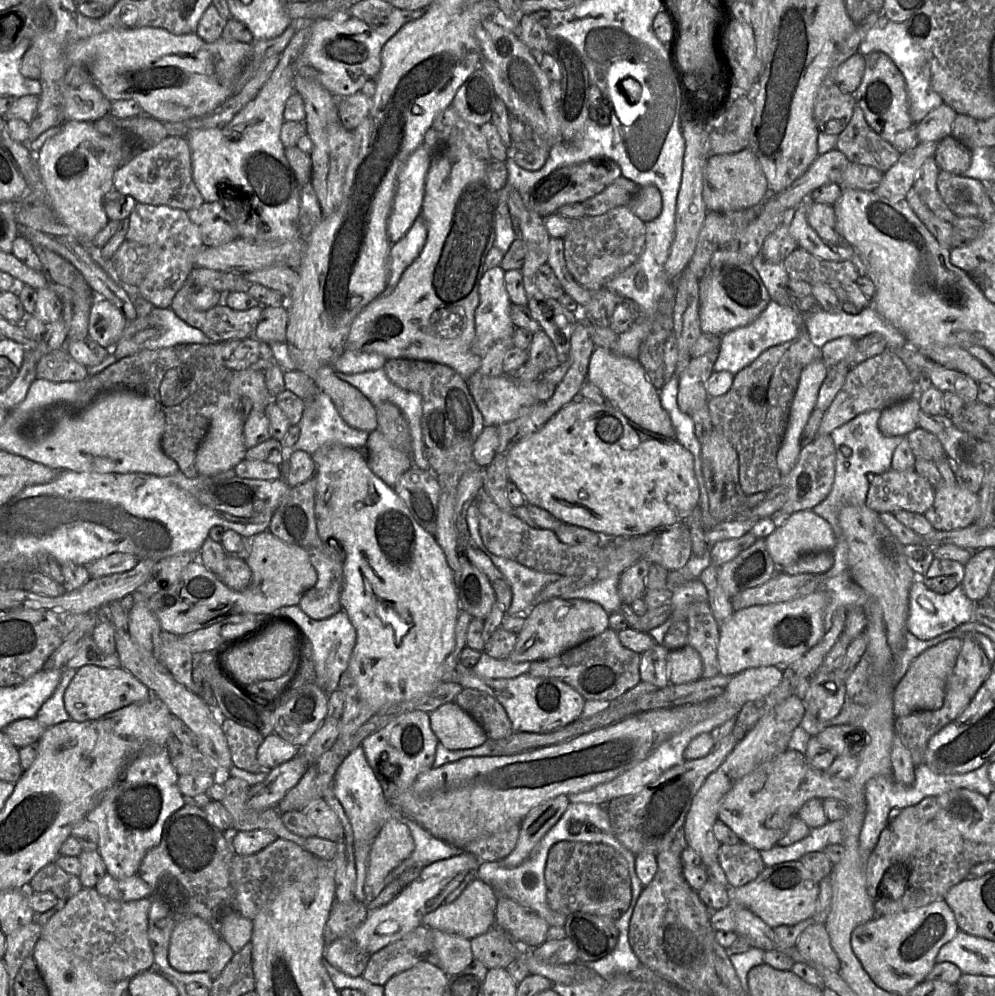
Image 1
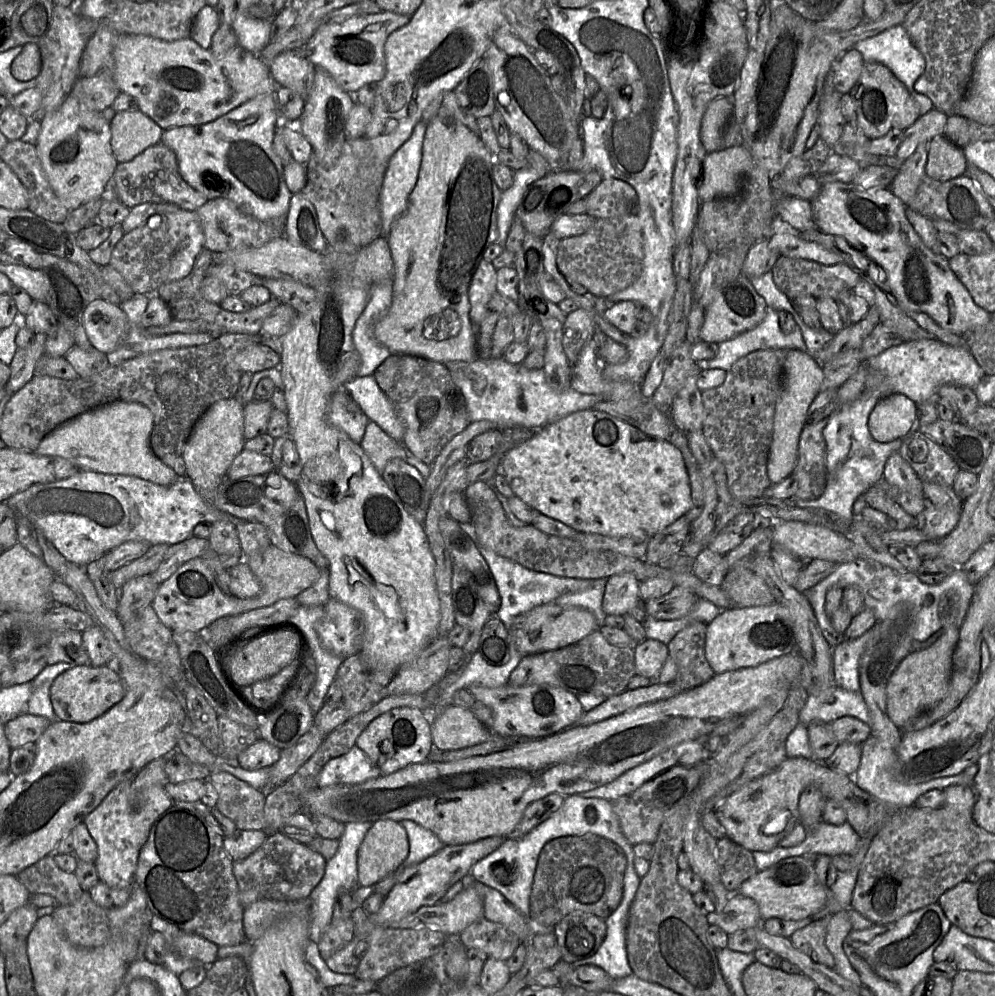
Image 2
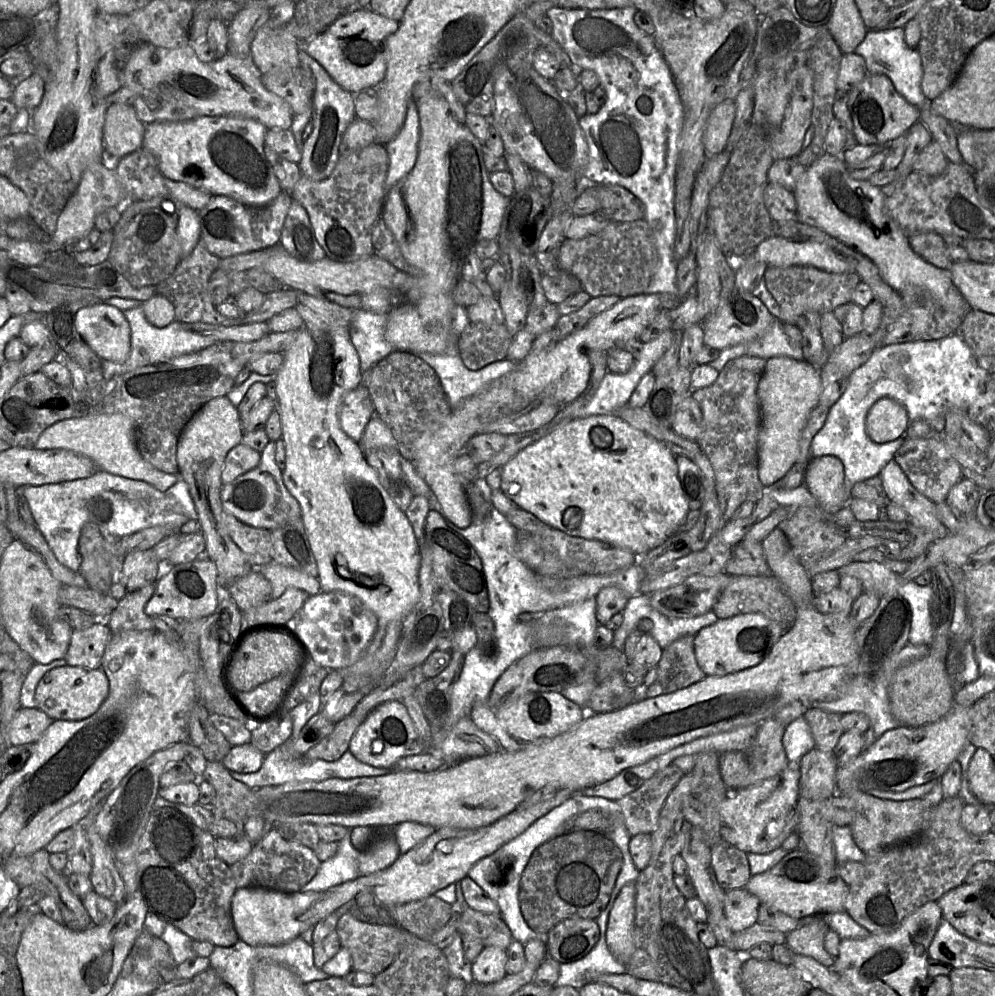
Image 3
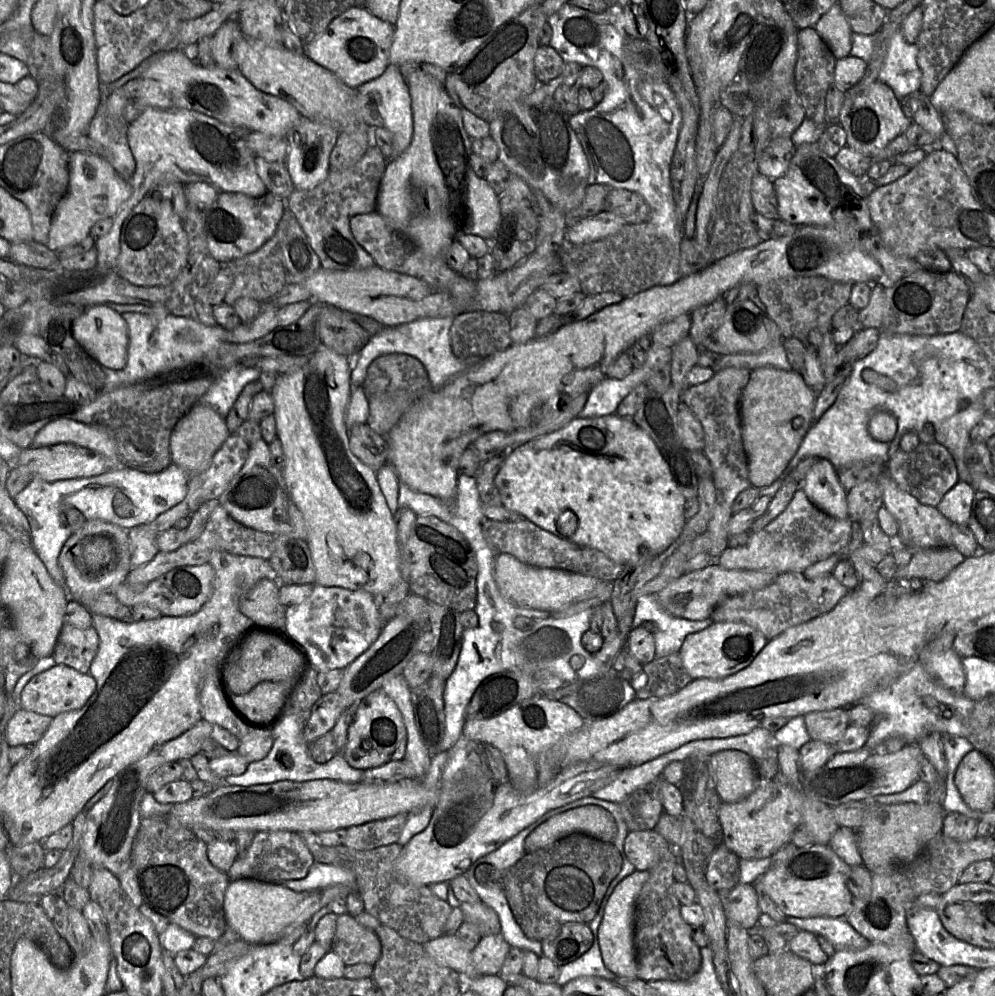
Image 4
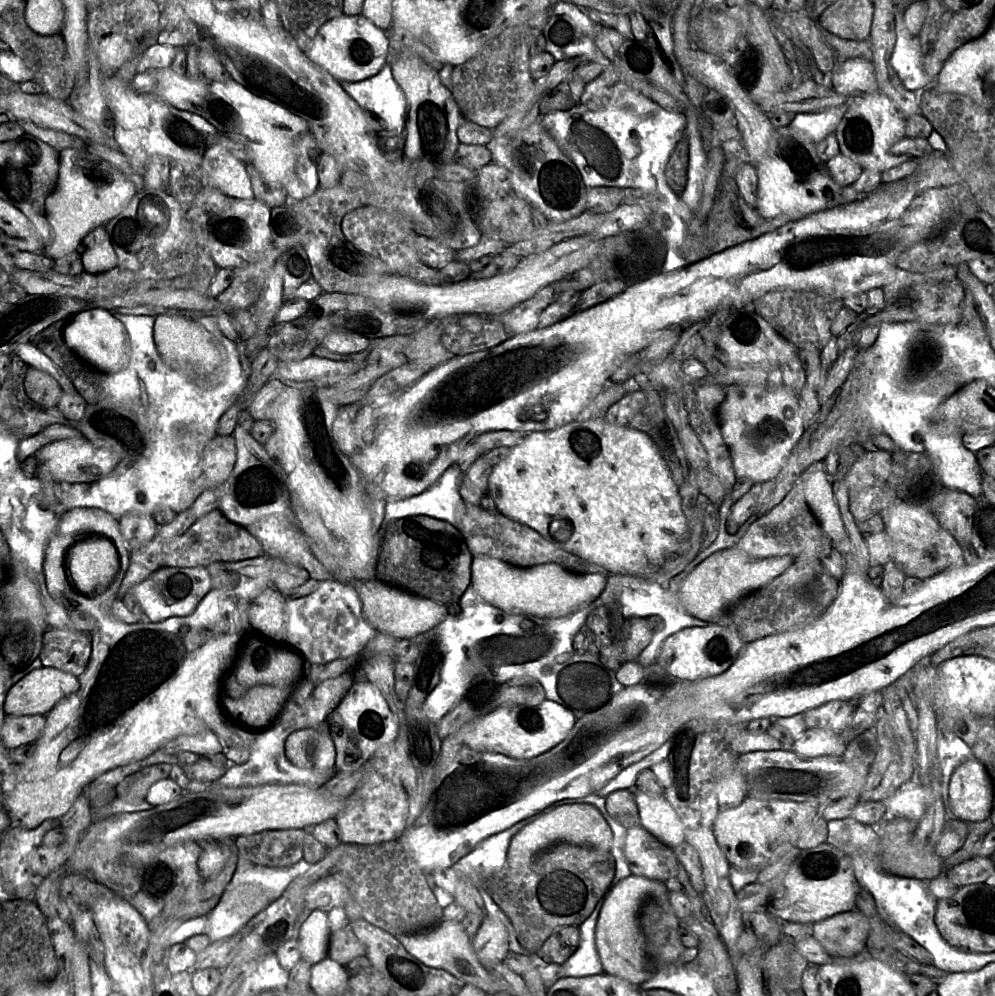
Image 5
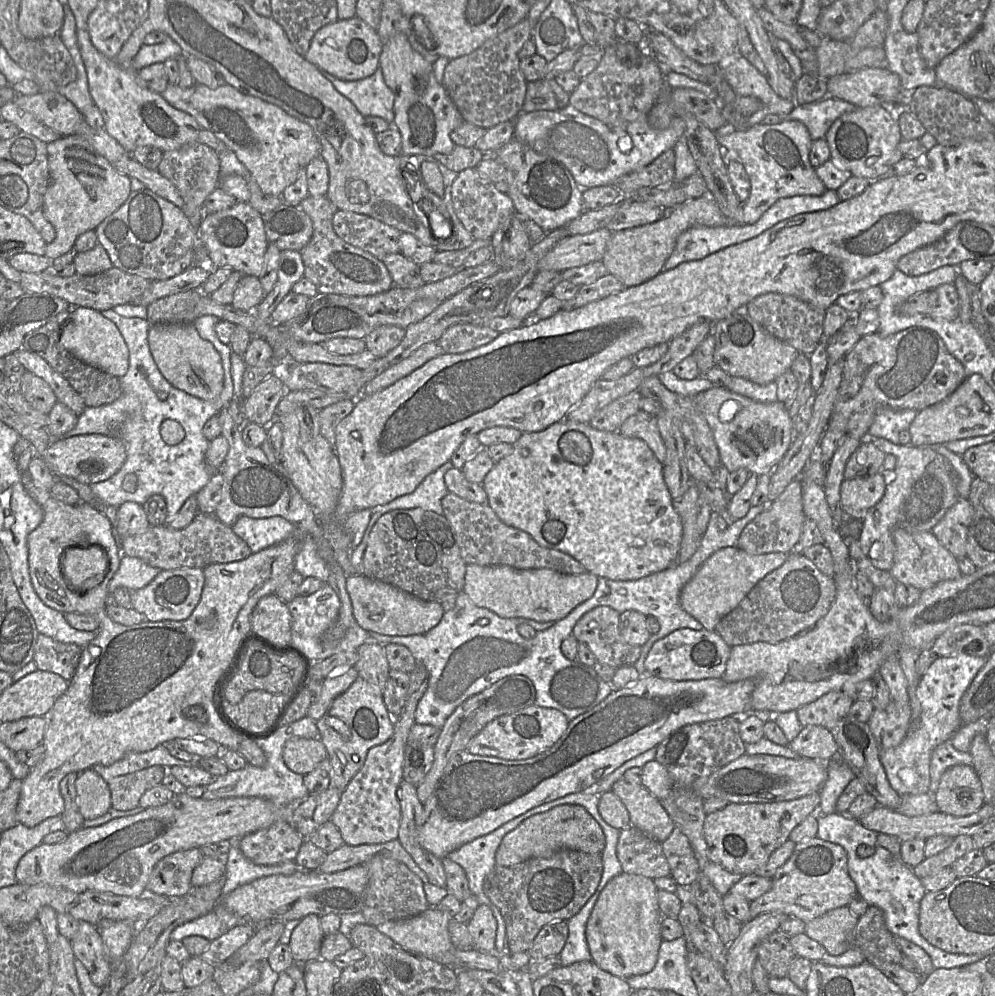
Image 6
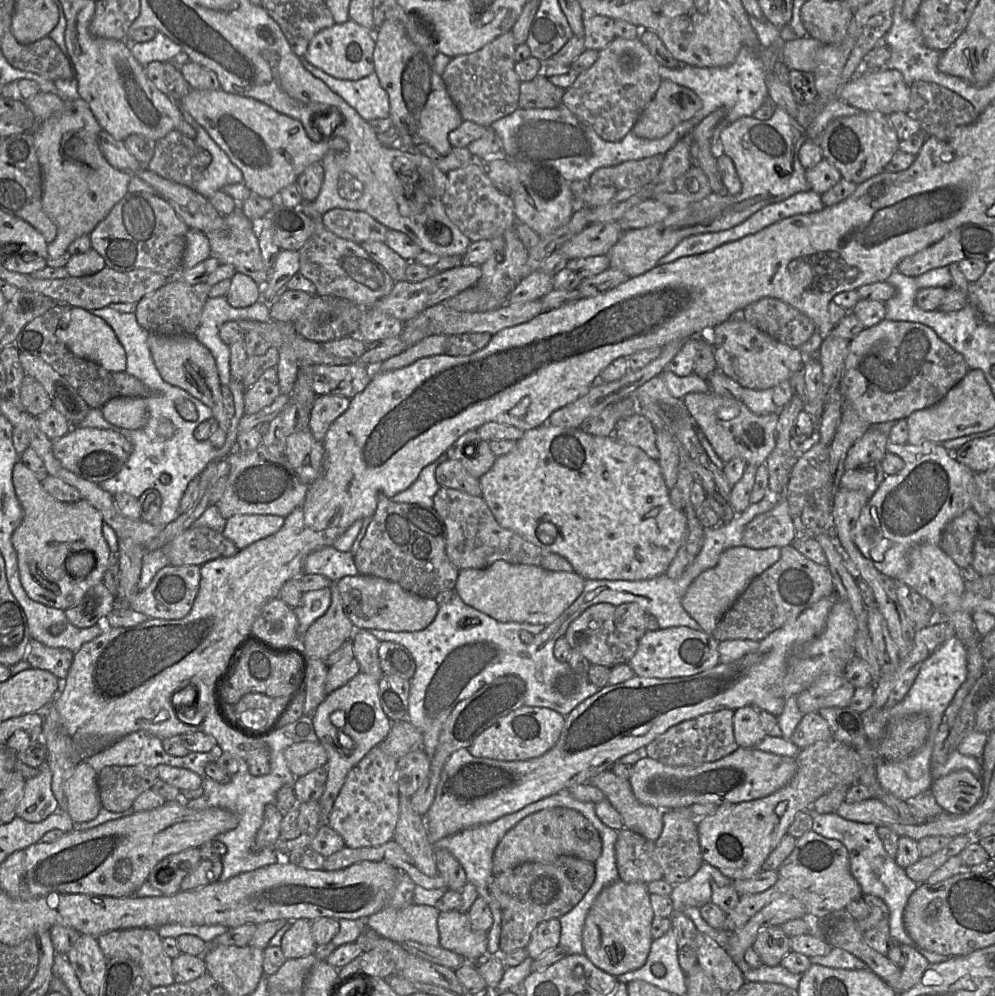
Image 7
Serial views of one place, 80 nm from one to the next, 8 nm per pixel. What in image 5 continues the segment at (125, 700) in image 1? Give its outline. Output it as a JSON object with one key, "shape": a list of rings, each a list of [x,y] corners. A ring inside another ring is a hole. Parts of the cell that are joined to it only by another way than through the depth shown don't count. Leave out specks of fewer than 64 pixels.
{"shape":[[[56,668],[31,672],[9,690],[4,701],[7,716],[47,715],[64,697],[79,689],[78,677]]]}

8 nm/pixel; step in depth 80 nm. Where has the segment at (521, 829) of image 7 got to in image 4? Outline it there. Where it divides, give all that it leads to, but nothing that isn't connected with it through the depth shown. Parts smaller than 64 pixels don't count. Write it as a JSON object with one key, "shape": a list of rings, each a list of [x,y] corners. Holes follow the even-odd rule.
{"shape":[[[600,806],[574,808],[557,814],[537,826],[525,839],[525,852],[548,847],[558,839],[577,832],[613,843],[617,835],[617,826],[613,816]]]}

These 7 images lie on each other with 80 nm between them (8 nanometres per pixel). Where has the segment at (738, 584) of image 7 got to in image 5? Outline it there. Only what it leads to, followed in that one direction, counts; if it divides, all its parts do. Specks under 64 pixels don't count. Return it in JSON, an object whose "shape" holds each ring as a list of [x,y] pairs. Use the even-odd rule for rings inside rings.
{"shape":[[[735,547],[717,551],[683,580],[678,590],[679,603],[689,615],[713,623],[728,608],[781,575],[794,560],[792,556],[754,560]]]}

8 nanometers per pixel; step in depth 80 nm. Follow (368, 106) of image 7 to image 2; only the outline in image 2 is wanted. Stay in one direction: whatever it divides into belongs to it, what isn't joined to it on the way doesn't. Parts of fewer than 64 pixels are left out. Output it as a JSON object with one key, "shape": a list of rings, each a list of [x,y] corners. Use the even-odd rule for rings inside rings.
{"shape":[[[420,121],[415,125],[409,139],[397,149],[389,160],[380,192],[381,236],[385,238],[388,237],[394,221],[407,209],[409,195],[416,185],[422,159],[426,122]]]}

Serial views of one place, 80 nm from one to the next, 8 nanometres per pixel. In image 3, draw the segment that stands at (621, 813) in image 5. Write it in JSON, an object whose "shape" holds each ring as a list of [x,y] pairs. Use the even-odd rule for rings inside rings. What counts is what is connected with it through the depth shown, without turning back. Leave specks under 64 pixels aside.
{"shape":[[[671,764],[657,772],[638,789],[616,801],[631,836],[652,834],[658,824],[660,812],[671,791],[685,773]]]}

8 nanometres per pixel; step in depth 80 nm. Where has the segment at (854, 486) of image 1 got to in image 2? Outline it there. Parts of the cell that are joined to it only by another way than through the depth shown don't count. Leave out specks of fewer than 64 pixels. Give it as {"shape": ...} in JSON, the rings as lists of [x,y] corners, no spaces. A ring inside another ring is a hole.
{"shape":[[[862,393],[856,400],[837,407],[827,419],[823,436],[826,442],[827,470],[829,473],[825,492],[813,500],[790,498],[786,501],[800,508],[814,508],[831,511],[845,520],[854,517],[855,501],[873,484],[882,479],[888,458],[899,450],[904,437],[888,443],[877,442],[868,429],[871,411],[883,399],[880,394]]]}

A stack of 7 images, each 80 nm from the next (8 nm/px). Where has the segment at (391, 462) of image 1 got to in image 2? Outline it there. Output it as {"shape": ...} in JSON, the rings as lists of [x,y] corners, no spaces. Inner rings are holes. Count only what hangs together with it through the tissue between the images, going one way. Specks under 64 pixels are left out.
{"shape":[[[369,421],[367,424],[360,446],[379,473],[391,459],[405,460],[407,458],[405,447],[390,437],[375,422]]]}

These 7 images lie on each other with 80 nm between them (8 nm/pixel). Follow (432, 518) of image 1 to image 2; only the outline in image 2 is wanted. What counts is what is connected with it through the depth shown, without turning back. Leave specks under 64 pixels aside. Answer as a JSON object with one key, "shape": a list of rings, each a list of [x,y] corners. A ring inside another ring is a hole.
{"shape":[[[394,458],[380,474],[407,513],[419,523],[424,523],[432,493],[417,468],[403,459]]]}

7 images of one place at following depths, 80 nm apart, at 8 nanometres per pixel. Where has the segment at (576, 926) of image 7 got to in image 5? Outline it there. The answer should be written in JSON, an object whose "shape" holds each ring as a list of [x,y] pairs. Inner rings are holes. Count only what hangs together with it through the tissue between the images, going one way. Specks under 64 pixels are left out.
{"shape":[[[601,896],[592,914],[578,926],[580,930],[579,947],[561,965],[560,977],[578,977],[604,972],[595,946],[595,927],[604,902]]]}

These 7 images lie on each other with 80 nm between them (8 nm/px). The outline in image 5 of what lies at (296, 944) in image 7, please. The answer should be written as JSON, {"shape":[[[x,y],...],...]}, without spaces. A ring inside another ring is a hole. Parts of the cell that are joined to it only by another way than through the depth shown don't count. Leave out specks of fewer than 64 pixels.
{"shape":[[[312,911],[298,931],[301,958],[314,964],[328,957],[330,934],[328,912]]]}

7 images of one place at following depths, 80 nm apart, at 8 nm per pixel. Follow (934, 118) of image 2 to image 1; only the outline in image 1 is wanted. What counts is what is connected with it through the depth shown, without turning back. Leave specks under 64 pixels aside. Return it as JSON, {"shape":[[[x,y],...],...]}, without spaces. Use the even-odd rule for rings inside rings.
{"shape":[[[946,104],[932,110],[922,121],[915,125],[919,144],[939,142],[950,136],[957,115],[956,111]]]}

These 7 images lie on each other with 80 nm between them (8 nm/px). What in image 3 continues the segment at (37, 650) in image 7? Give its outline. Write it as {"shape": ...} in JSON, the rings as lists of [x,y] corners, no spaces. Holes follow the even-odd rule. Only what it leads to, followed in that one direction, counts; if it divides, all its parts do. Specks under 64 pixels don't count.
{"shape":[[[96,621],[91,627],[83,630],[73,630],[64,657],[67,665],[90,670],[100,668],[104,651],[112,634],[109,626],[101,621]]]}

